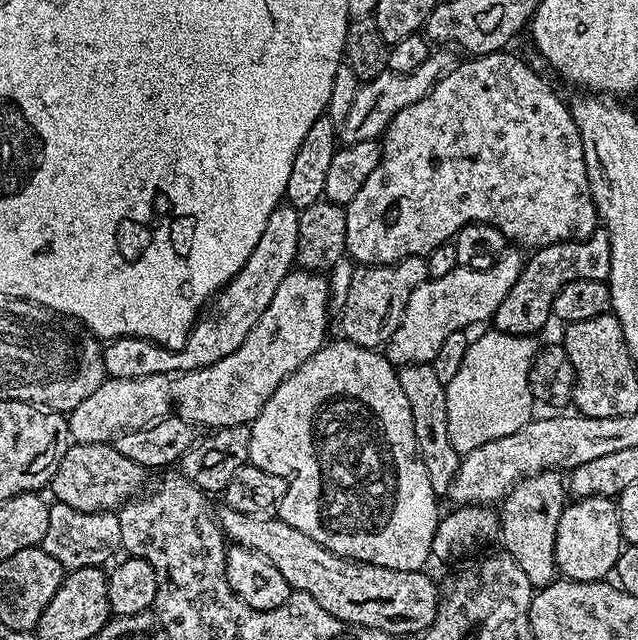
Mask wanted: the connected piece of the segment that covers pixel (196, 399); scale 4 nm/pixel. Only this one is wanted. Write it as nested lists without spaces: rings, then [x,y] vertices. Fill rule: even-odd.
[[[293,268],[281,280],[273,300],[269,300],[269,308],[261,312],[237,352],[229,352],[217,364],[184,374],[133,380],[104,377],[97,392],[69,411],[67,423],[72,439],[81,446],[110,443],[126,430],[140,430],[172,416],[199,428],[247,426],[265,408],[265,400],[277,392],[279,385],[325,344],[329,296],[328,279],[322,273]]]

